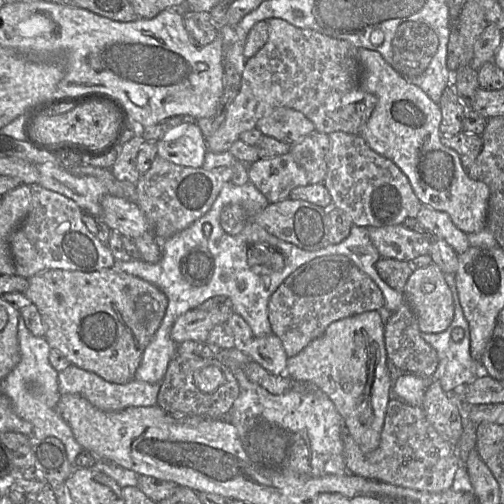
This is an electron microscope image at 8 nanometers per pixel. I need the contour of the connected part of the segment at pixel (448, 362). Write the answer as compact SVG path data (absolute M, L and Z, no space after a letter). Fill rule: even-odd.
M444 273L444 279L452 292L454 302L454 318L450 326L444 332L421 332L421 336L431 347L435 349L438 355L438 367L432 378L435 378L439 381L442 389L446 393L454 393L478 377L482 373L482 365L479 361L474 360L470 354L469 325L460 305L458 291L455 283L455 275L452 273ZM454 328L461 328L464 331L464 336L460 341L454 341L451 338L451 332Z

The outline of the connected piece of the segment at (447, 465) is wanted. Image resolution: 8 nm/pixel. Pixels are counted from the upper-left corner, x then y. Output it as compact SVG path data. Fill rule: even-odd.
M398 399L389 400L381 433L381 442L375 451L364 453L346 429L342 432L342 440L343 456L349 473L396 486L439 493L452 488L457 469L460 467L460 459L455 448L444 440L430 424L423 408L408 405Z

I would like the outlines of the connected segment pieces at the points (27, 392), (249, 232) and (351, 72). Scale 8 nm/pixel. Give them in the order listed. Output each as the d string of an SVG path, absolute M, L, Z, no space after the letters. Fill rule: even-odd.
M21 315L18 321L18 341L21 358L14 369L1 381L2 393L10 399L14 412L33 425L33 433L30 436L32 440L58 438L65 446L68 460L74 464L76 457L84 448L77 442L71 427L57 409L61 396L58 387L59 372L49 360L51 347L45 337L35 336L29 331Z
M227 182L221 189L215 202L198 220L186 229L161 241L162 257L157 263L148 263L142 259L130 261L117 261L113 268L127 274L136 276L157 286L168 298L168 306L159 328L152 340L145 348L141 363L135 373L135 379L149 383L161 382L165 376L168 365L177 353L178 344L170 335L171 328L176 319L202 303L216 296L226 296L232 301L232 310L248 323L254 337L264 337L272 334L268 320L268 303L277 288L300 266L318 257L328 255L343 255L349 258L362 272L367 274L380 288L384 297L384 307L393 313L405 302L403 292L391 288L379 276L375 264L381 258L379 252L370 240L368 227L352 225L349 236L339 244L328 246L314 251L303 250L292 243L285 242L268 233L263 227L250 220L243 230L236 235L227 234L220 224L220 214L223 208L229 205L241 206L250 216L256 215L268 206L266 197L250 182L244 185L235 185ZM254 244L271 247L284 258L284 267L273 270L270 266L250 265L251 251L255 253ZM204 247L212 255L214 261L213 274L210 281L204 286L193 286L188 283L181 273L180 263L184 256L188 256L192 249Z
M280 18L267 20L269 37L266 44L247 59L241 77L240 90L225 113L218 130L206 138L207 152L222 153L239 140L239 136L254 129L258 121L276 108L290 108L303 113L315 126L315 130L327 135L345 132L358 135L374 111L377 98L365 92L359 85L359 48L351 43L335 39L311 29L301 29Z

